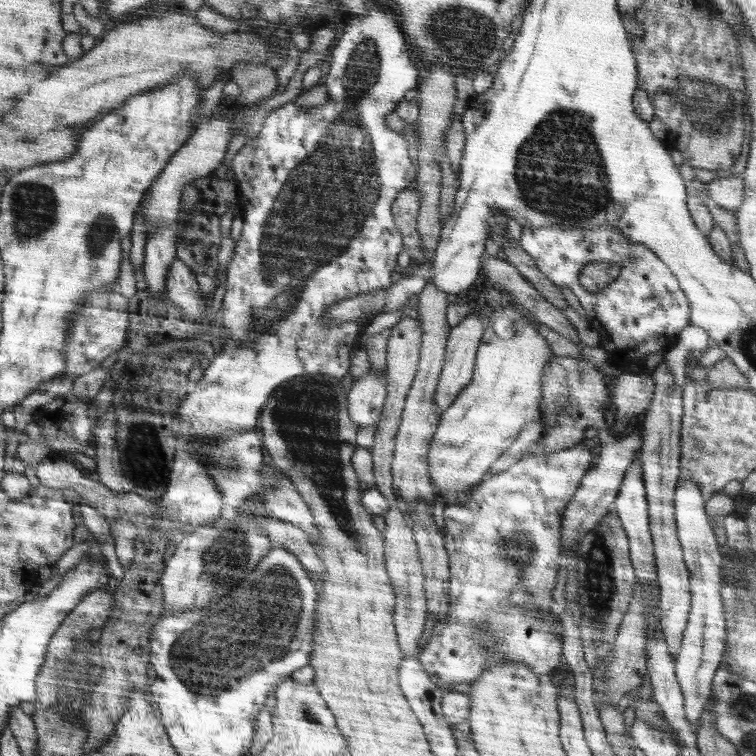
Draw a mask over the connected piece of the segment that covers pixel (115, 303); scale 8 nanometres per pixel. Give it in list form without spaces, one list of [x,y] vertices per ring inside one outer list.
[[[112,290],[88,297],[71,322],[71,335],[67,340],[66,374],[81,376],[94,372],[106,358],[126,346],[129,325],[129,301],[121,293]]]

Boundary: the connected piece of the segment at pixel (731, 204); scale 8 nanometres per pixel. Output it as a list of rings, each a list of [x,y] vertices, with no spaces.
[[[741,176],[714,179],[706,184],[706,188],[710,192],[709,197],[727,211],[740,209],[745,197],[745,184]]]

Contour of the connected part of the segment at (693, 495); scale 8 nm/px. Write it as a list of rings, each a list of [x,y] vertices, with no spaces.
[[[691,478],[680,480],[675,493],[677,537],[684,551],[685,564],[688,567],[689,591],[692,592],[692,612],[689,624],[684,632],[681,648],[677,650],[674,660],[675,675],[684,698],[684,710],[691,727],[698,729],[699,718],[705,704],[712,697],[712,684],[716,669],[723,662],[726,648],[726,616],[722,606],[721,562],[723,552],[716,540],[710,518],[704,510],[705,500],[697,482]]]

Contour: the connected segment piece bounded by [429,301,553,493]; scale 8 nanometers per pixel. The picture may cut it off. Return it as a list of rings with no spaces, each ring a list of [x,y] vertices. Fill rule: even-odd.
[[[506,301],[503,310],[490,314],[489,325],[482,335],[477,352],[472,380],[443,412],[436,436],[430,444],[429,474],[433,476],[440,493],[460,492],[464,488],[471,488],[472,484],[478,484],[496,458],[504,454],[518,438],[518,432],[526,422],[542,423],[539,406],[543,398],[543,376],[547,364],[553,358],[546,338],[528,320],[528,314]]]

